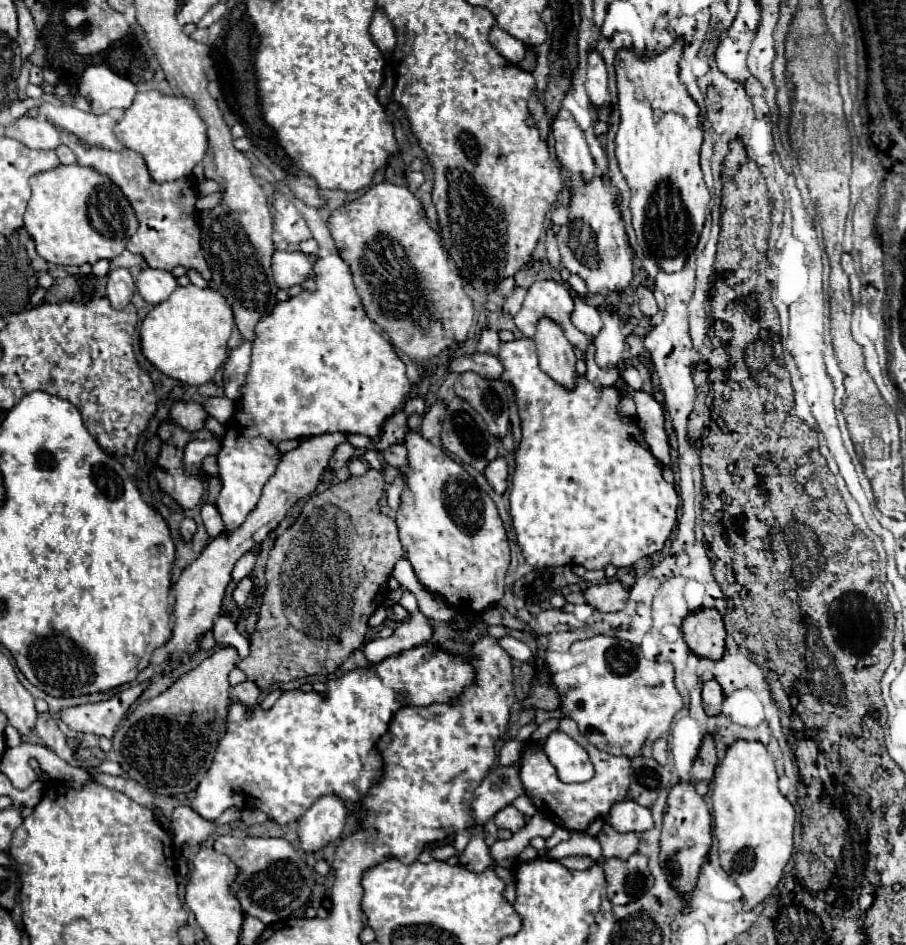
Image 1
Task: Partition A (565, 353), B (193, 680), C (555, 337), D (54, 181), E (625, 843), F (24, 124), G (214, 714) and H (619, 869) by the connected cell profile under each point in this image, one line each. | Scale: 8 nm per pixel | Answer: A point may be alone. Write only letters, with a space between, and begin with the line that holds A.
A C
B G
D
E
F
H

